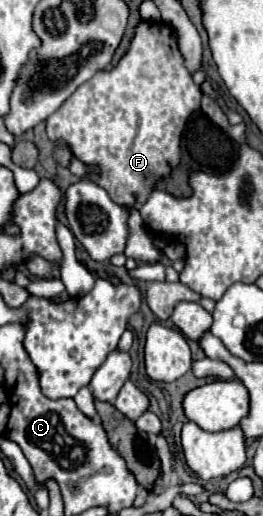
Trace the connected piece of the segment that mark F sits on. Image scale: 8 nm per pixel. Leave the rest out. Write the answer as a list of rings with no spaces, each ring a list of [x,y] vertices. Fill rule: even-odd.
[[[141,21],[127,55],[109,71],[95,73],[87,83],[47,117],[47,135],[51,141],[63,139],[73,145],[73,153],[87,165],[95,165],[105,177],[93,177],[97,185],[109,191],[111,199],[119,205],[133,205],[135,195],[145,203],[157,179],[171,173],[181,155],[181,133],[189,115],[201,105],[201,89],[193,83],[191,73],[183,65],[173,29],[165,23]]]

